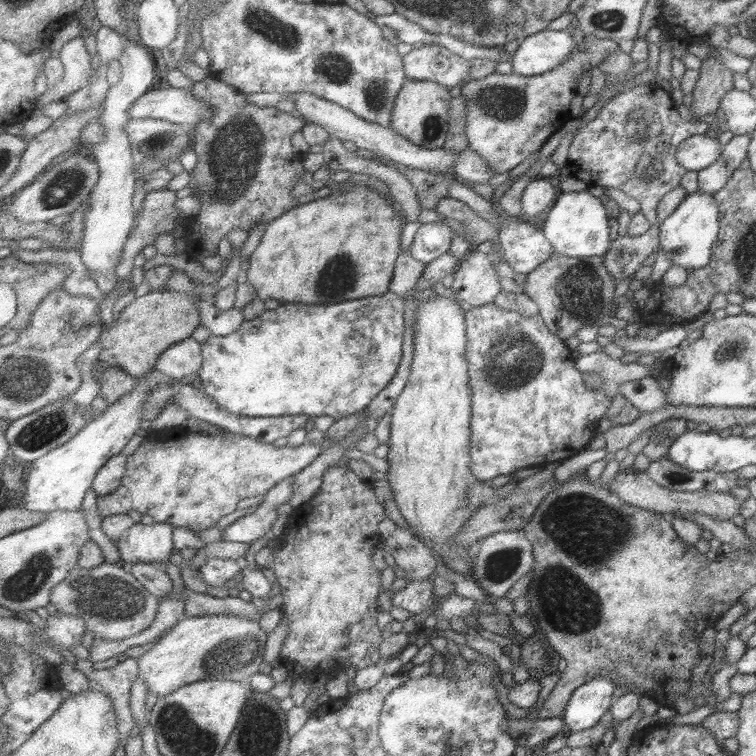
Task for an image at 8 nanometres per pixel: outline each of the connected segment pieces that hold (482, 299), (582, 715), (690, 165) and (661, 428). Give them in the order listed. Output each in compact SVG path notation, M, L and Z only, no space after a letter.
M472 250L455 272L453 290L471 307L495 302L502 290L502 279L495 264L483 252Z
M595 677L585 680L567 701L566 712L563 714L567 723L567 732L573 733L590 729L597 724L613 704L616 696L615 684L611 678Z
M694 134L678 144L674 157L685 171L698 171L715 162L721 151L717 139Z
M683 418L666 419L651 428L647 444L642 454L649 461L657 461L667 455L670 445L690 427L689 422Z

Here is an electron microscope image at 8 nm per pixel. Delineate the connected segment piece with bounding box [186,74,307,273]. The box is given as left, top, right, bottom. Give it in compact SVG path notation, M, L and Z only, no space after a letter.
M208 74L201 81L193 84L193 94L198 99L205 99L207 106L213 105L213 116L199 122L192 127L193 146L197 151L199 162L190 174L189 187L194 189L193 195L198 197L202 204L197 215L188 222L187 238L189 246L187 256L199 262L202 268L210 273L221 270L223 258L219 256L219 242L226 238L233 228L253 230L255 226L270 223L277 217L294 209L299 203L291 196L291 186L285 182L293 182L293 172L299 172L301 166L293 166L291 162L297 160L300 152L295 150L291 136L303 130L307 121L296 112L281 112L273 106L257 106L247 100L245 93L235 86Z

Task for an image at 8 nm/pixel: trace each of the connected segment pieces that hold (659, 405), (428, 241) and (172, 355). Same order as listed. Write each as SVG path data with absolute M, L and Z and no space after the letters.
M649 375L640 380L623 382L618 393L621 393L639 413L649 414L669 406L665 392L658 388L655 378Z
M441 221L425 223L416 234L411 255L429 264L450 250L453 238L454 232L447 224Z
M191 336L167 349L159 357L157 370L178 382L185 376L199 374L203 361L203 343Z

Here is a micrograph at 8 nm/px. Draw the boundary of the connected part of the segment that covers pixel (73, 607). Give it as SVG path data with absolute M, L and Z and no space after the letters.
M103 563L93 569L76 566L55 594L51 594L51 602L63 612L85 618L87 630L94 638L105 640L123 640L142 633L151 628L158 616L161 599L135 577L126 567Z

